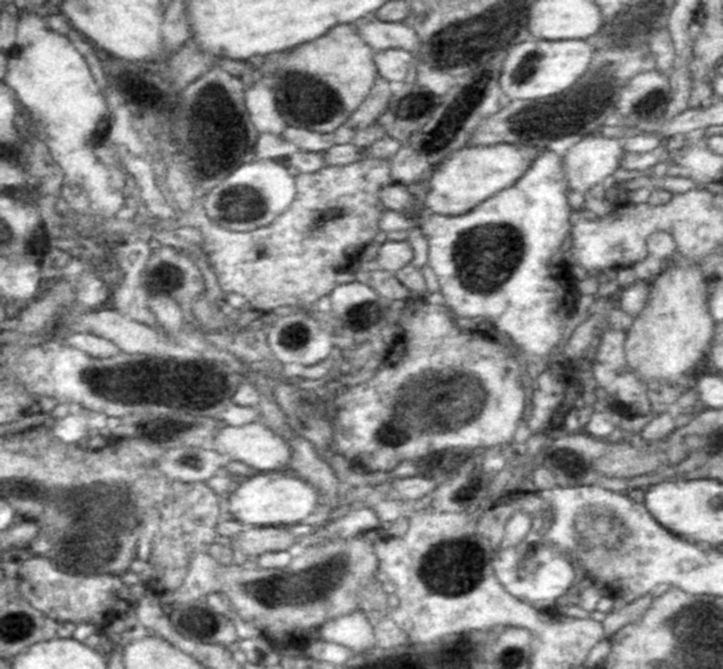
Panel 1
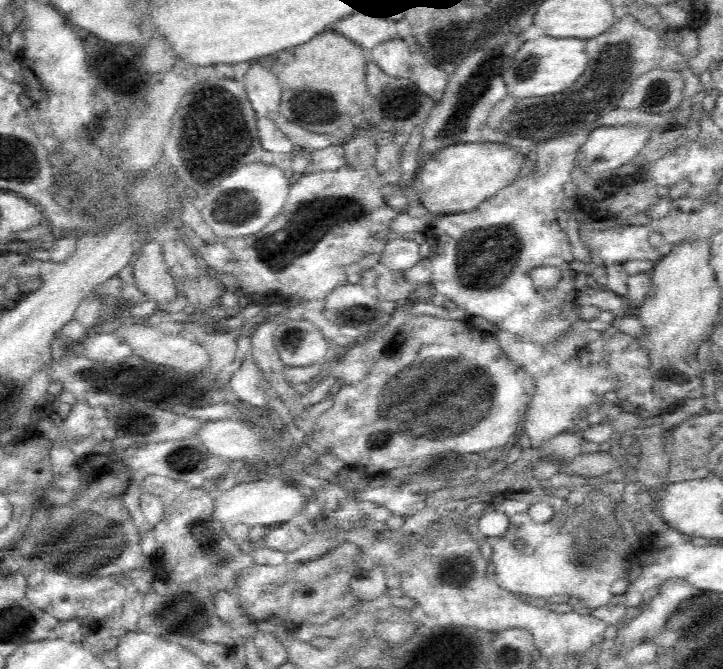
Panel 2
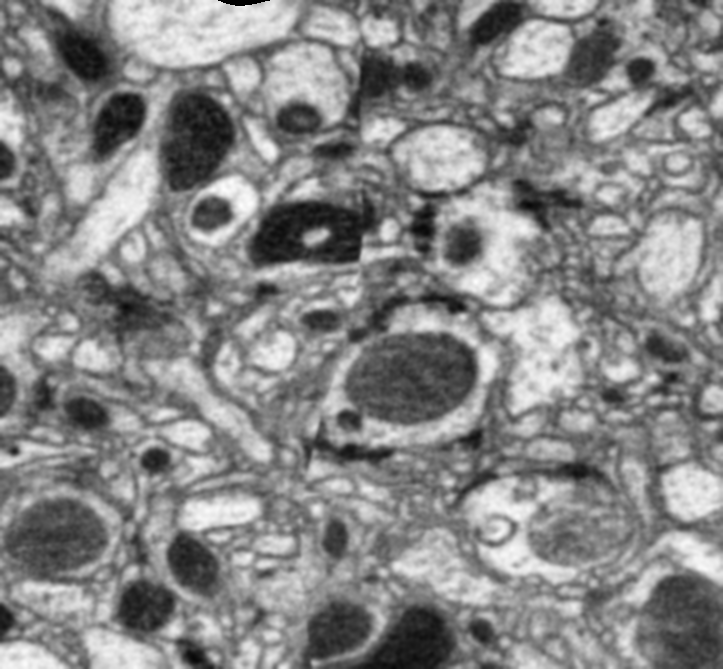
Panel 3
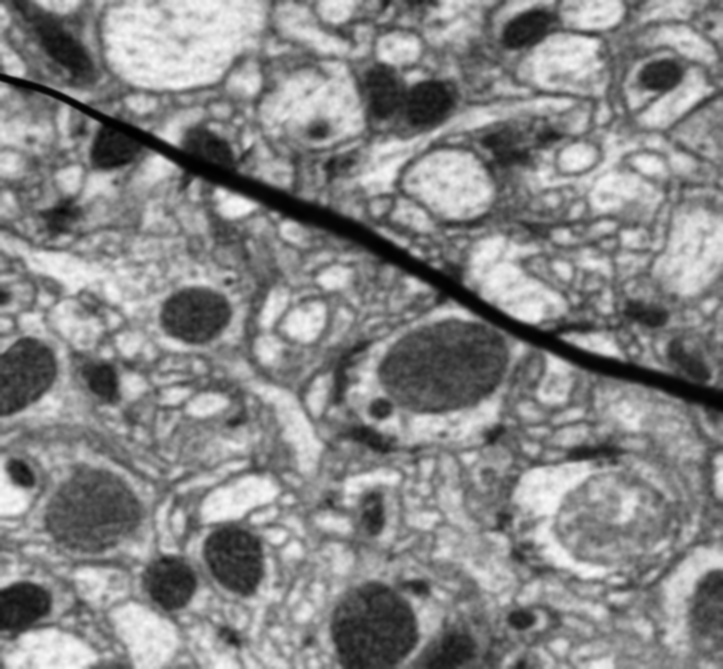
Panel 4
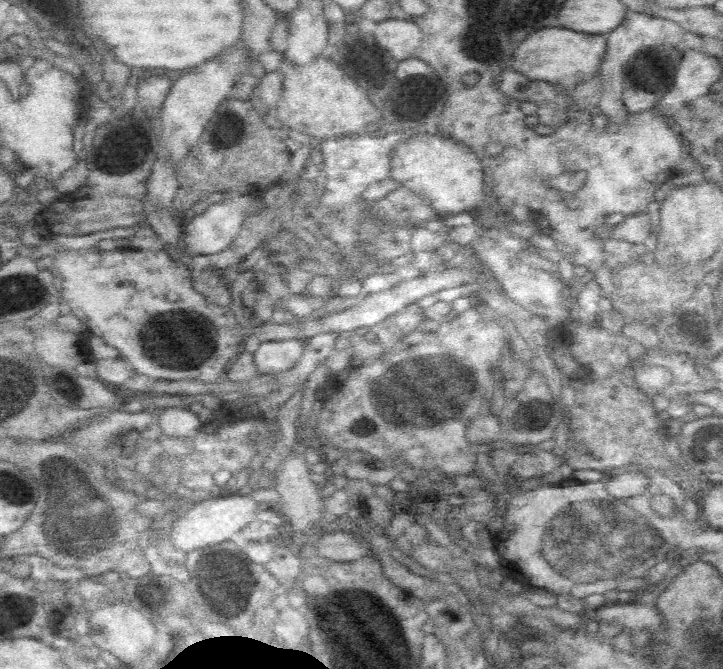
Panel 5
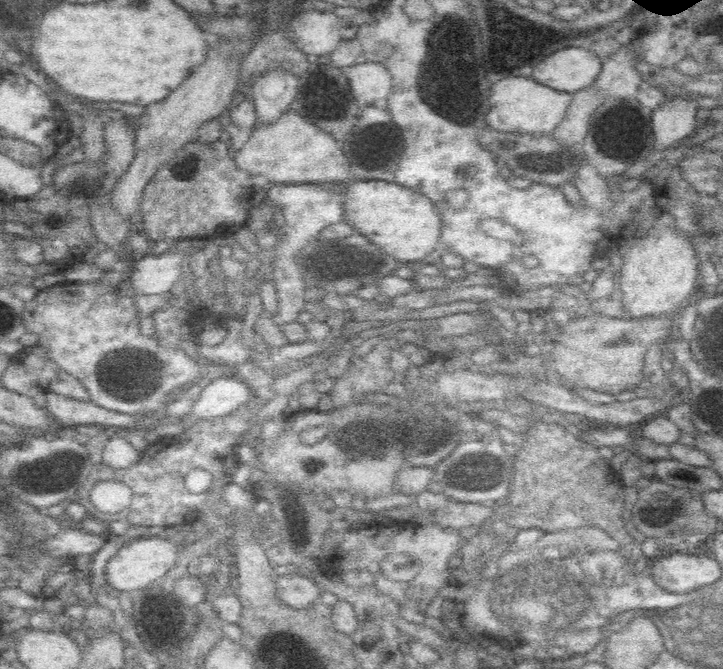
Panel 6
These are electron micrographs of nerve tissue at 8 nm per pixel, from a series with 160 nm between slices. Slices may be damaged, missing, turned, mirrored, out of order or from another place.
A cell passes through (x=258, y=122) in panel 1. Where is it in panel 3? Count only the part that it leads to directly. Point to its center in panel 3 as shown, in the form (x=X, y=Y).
(x=243, y=72)

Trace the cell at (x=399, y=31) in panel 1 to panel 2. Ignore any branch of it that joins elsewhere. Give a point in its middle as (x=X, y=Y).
(x=368, y=31)

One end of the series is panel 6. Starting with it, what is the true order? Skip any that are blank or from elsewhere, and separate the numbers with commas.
6, 5, 4, 3, 2, 1

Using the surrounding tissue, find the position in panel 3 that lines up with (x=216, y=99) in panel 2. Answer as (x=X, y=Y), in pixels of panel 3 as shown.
(x=198, y=102)

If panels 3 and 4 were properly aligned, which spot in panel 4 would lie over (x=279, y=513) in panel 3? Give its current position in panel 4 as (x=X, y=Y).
(x=316, y=490)

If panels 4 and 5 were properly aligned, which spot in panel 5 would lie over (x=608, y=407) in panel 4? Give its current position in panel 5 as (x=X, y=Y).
(x=590, y=438)

